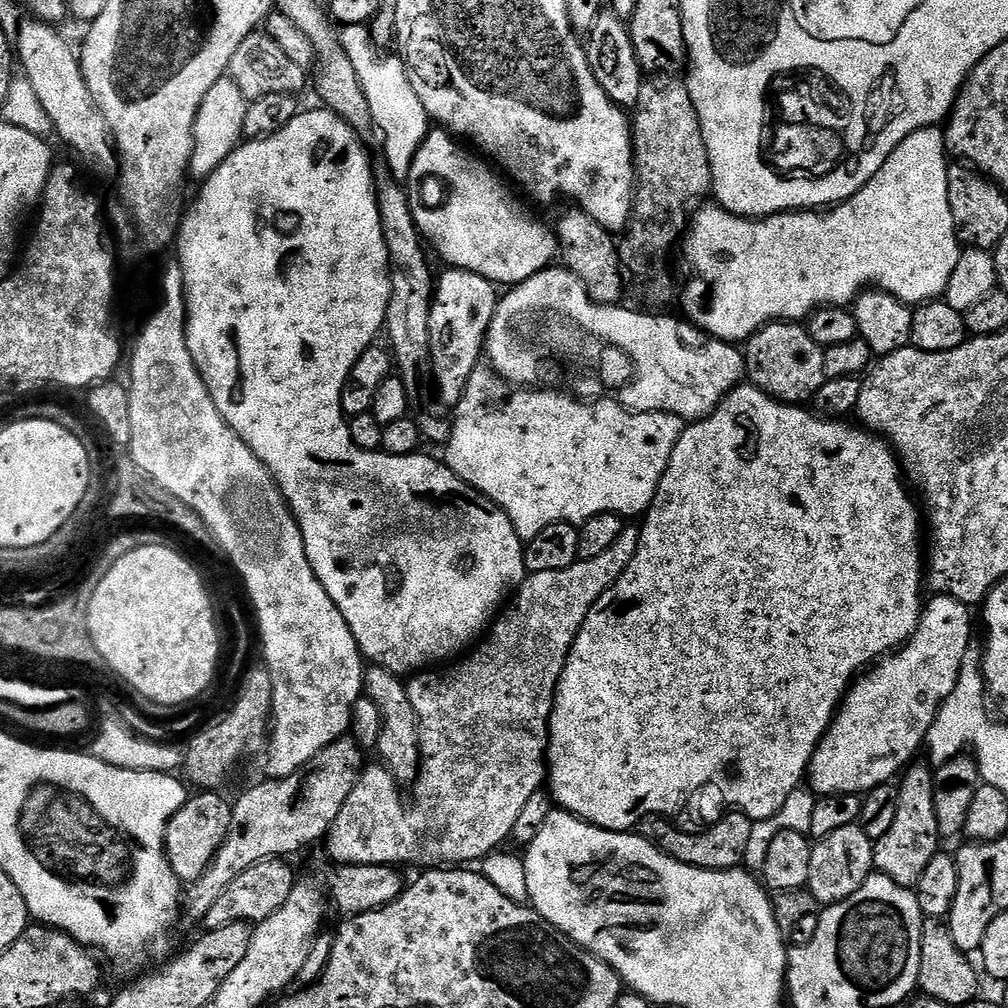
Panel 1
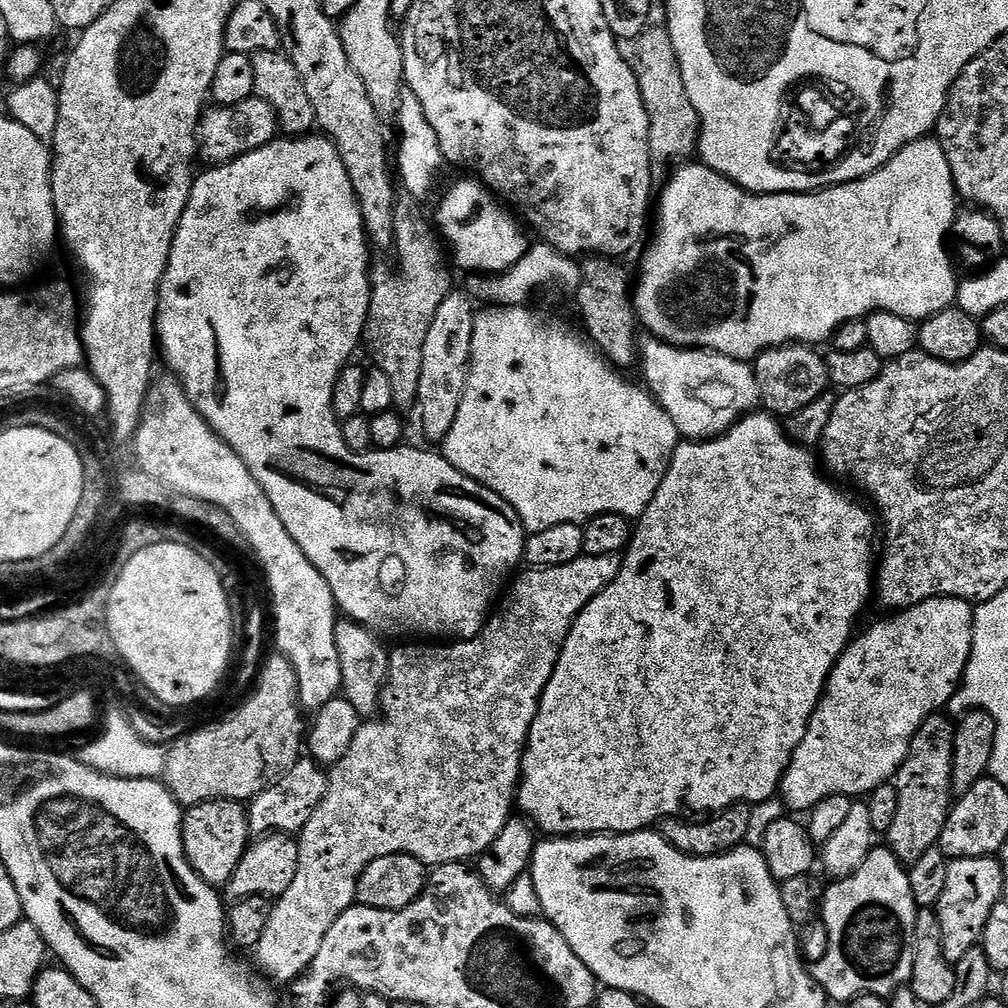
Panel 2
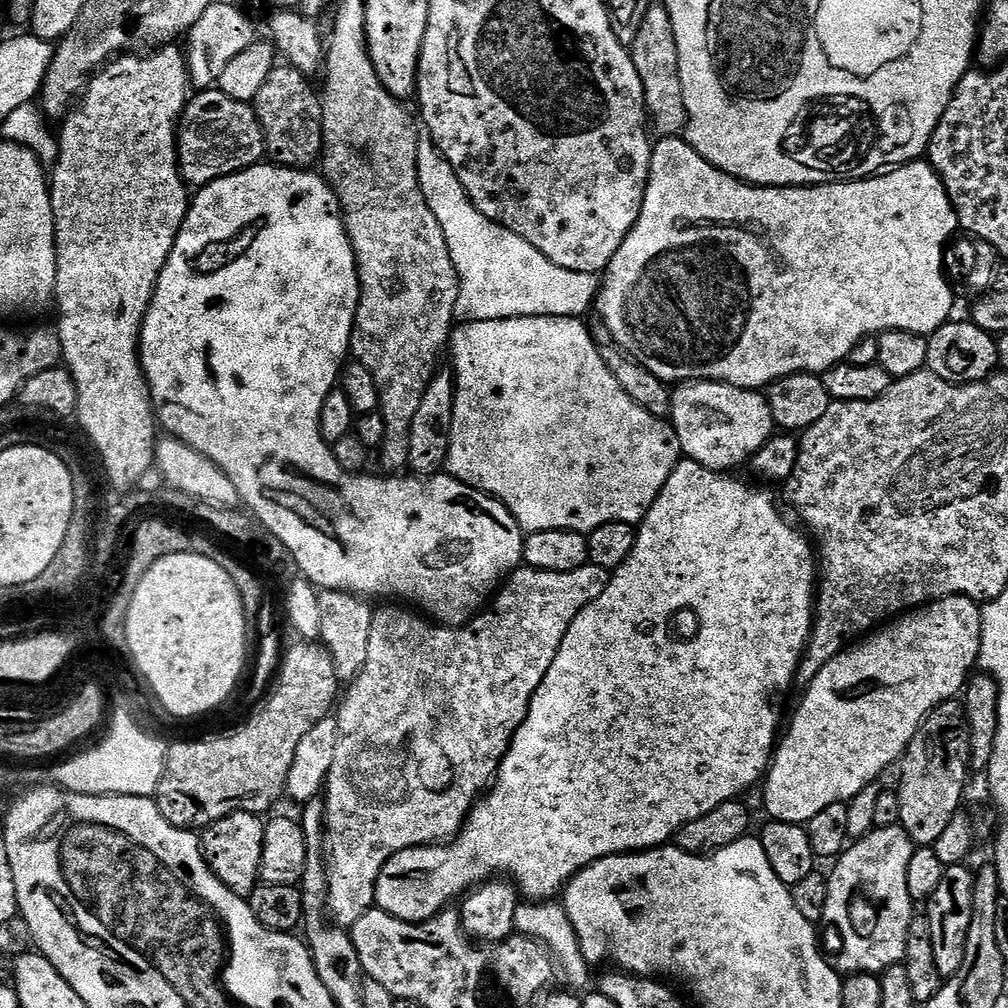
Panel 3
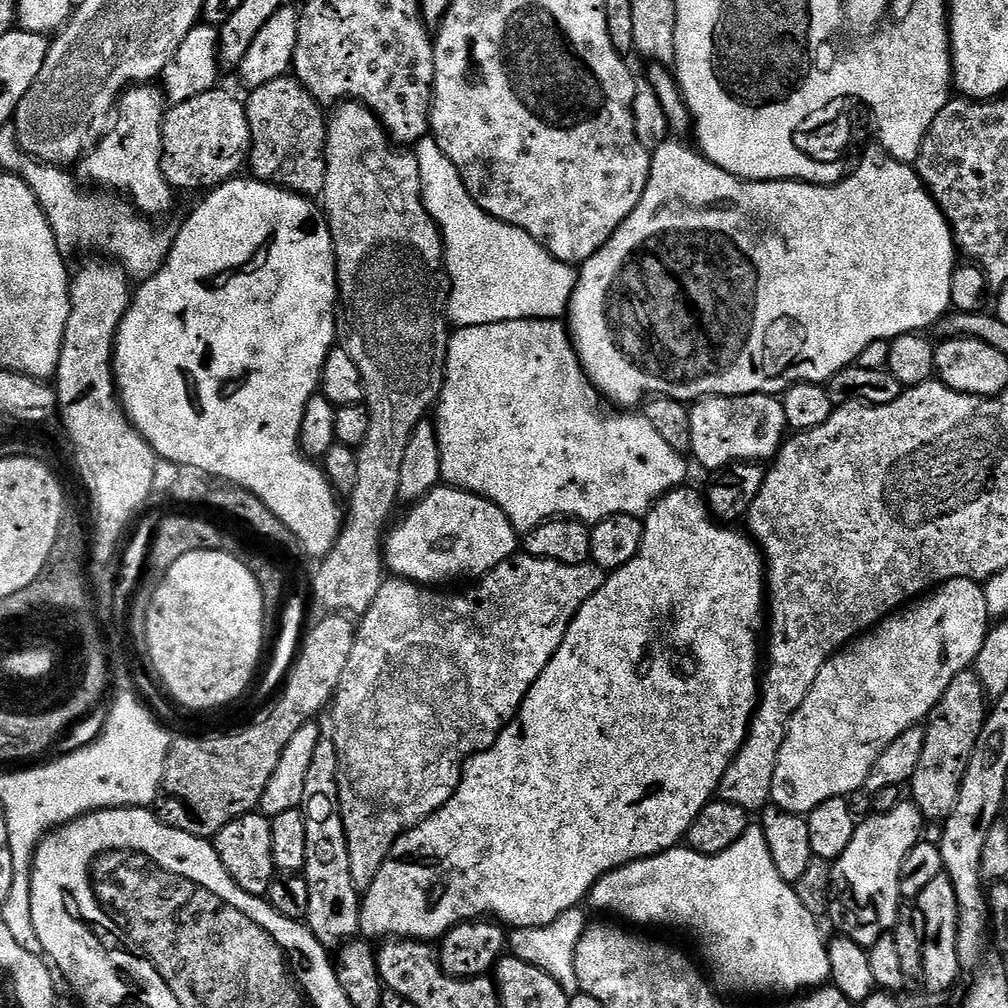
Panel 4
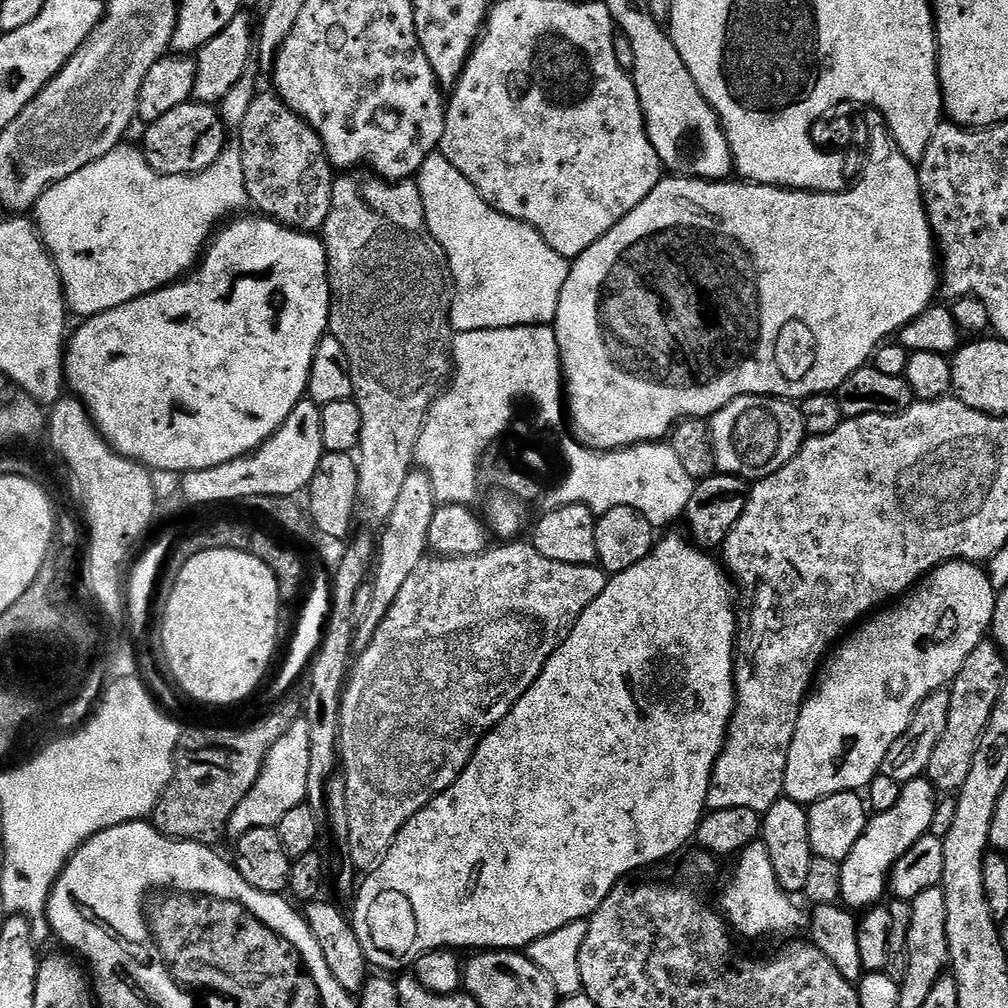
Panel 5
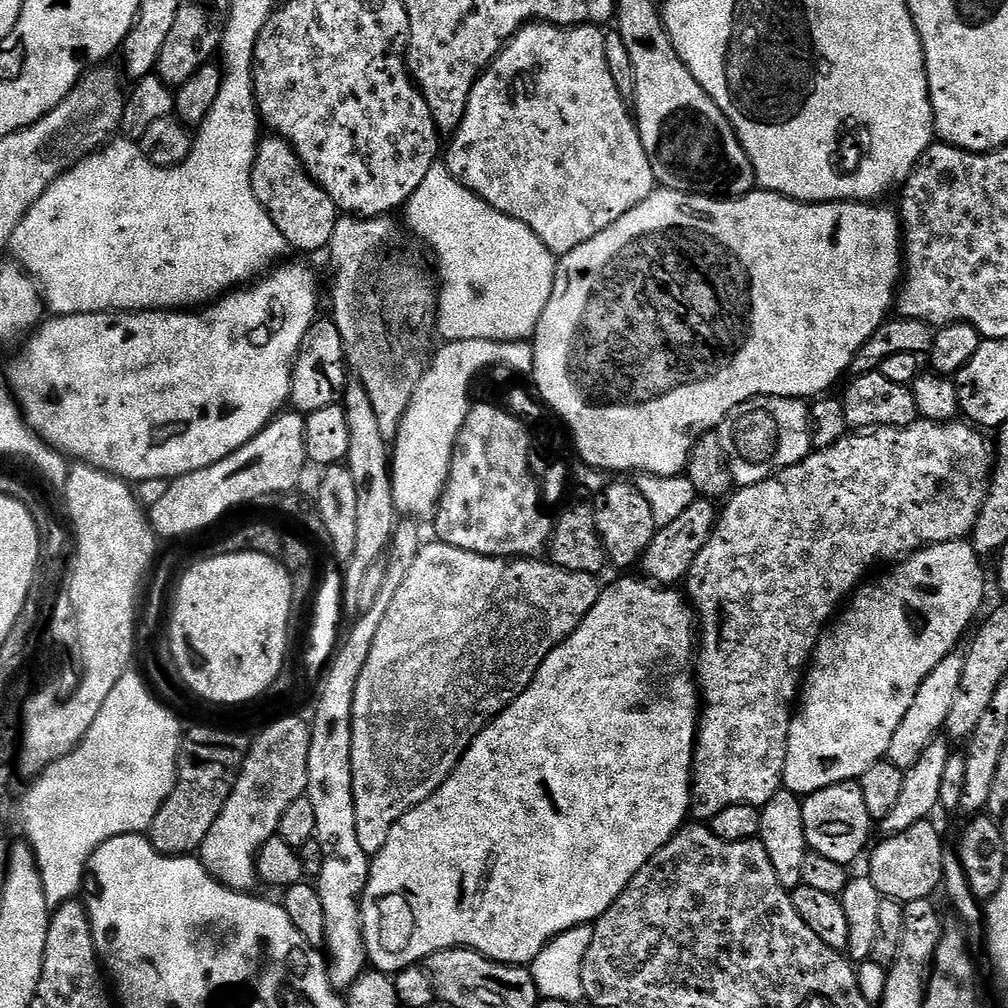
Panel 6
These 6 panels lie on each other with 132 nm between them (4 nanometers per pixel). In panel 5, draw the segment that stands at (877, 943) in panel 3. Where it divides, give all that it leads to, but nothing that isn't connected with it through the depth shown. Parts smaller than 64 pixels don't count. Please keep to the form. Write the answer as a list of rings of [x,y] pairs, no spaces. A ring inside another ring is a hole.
[[[927,778],[906,782],[898,794],[898,802],[891,810],[875,813],[869,819],[866,830],[858,842],[854,842],[854,850],[840,865],[842,874],[842,890],[840,900],[849,909],[867,910],[879,905],[880,900],[890,888],[892,868],[922,837],[929,835],[938,803],[936,787]]]

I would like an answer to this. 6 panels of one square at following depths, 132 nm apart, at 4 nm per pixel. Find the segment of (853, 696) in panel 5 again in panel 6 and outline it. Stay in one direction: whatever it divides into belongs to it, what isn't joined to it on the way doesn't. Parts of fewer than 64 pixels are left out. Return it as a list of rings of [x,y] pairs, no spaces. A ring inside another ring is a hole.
[[[967,539],[929,544],[928,547],[919,548],[912,555],[905,556],[899,562],[893,563],[889,567],[892,569],[882,573],[877,580],[869,579],[867,582],[861,583],[860,587],[852,593],[843,611],[821,632],[820,640],[812,652],[811,661],[802,680],[802,691],[798,696],[798,707],[792,717],[786,746],[783,787],[787,791],[794,792],[803,798],[826,786],[859,781],[860,776],[866,774],[866,770],[870,770],[870,766],[874,766],[887,757],[890,738],[894,738],[894,730],[898,730],[898,725],[902,723],[902,717],[905,716],[906,710],[910,710],[910,705],[914,702],[914,694],[918,694],[918,686],[922,686],[926,674],[930,674],[930,670],[934,670],[934,666],[938,666],[938,662],[942,662],[942,658],[946,658],[946,654],[957,651],[959,644],[956,643],[963,638],[964,631],[968,627],[971,629],[974,621],[981,615],[980,607],[984,604],[984,568],[980,564],[983,564],[981,557],[976,555]]]

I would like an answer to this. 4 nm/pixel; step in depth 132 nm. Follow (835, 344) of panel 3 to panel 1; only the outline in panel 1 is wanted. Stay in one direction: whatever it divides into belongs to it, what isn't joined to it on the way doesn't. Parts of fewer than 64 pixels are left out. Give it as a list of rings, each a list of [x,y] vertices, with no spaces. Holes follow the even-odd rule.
[[[933,126],[910,134],[892,151],[890,158],[886,158],[882,170],[878,170],[878,174],[874,174],[874,178],[870,178],[870,182],[866,182],[866,186],[862,186],[862,190],[858,190],[858,194],[854,194],[845,204],[837,204],[827,210],[797,210],[780,212],[776,216],[749,218],[736,216],[715,202],[705,203],[696,209],[682,240],[682,249],[684,248],[688,255],[688,268],[692,271],[692,277],[684,288],[683,315],[697,328],[718,340],[744,342],[769,322],[800,322],[811,316],[817,308],[851,305],[861,292],[871,288],[888,292],[909,306],[919,306],[941,299],[950,282],[950,274],[954,274],[954,266],[958,266],[962,251],[962,245],[956,238],[954,218],[950,214],[950,198],[946,190],[949,167],[950,160],[944,146],[944,128]]]

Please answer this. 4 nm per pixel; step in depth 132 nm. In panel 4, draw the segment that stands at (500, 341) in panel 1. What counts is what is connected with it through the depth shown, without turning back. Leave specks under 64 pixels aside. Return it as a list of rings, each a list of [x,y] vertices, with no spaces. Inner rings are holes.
[[[707,396],[705,400],[695,401],[690,408],[690,456],[711,470],[726,468],[733,462],[768,462],[780,451],[787,428],[784,406],[777,397]]]

